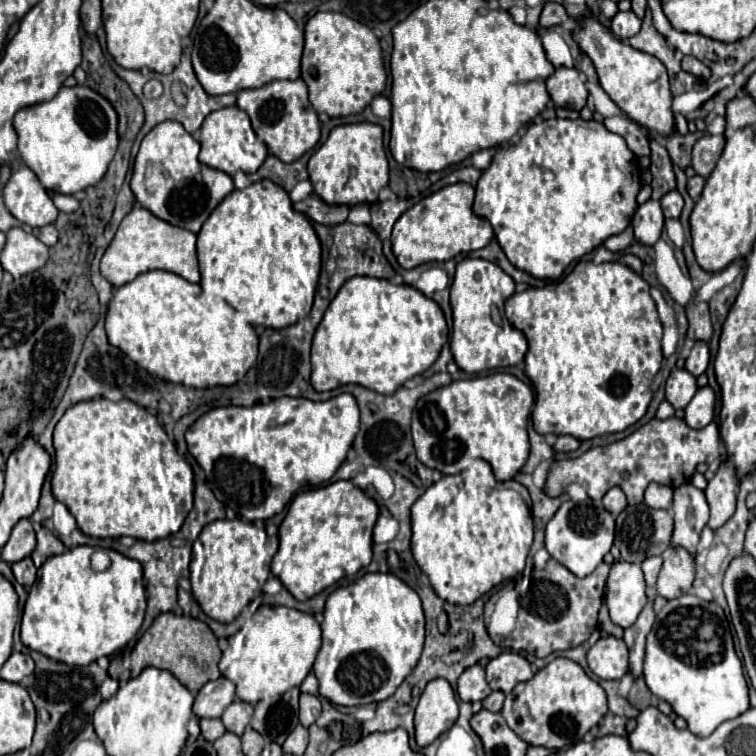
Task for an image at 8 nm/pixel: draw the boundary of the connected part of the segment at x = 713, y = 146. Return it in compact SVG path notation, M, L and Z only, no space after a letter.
M702 136L692 150L692 168L696 170L696 174L700 174L702 178L708 178L710 172L714 170L722 150L724 150L724 136Z

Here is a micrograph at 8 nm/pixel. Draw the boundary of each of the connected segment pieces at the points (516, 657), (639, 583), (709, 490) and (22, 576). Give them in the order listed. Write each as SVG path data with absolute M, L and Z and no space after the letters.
M502 652L492 658L486 666L486 680L492 690L500 690L504 694L512 692L512 688L520 682L526 682L534 676L532 666L526 658L514 652Z
M624 560L612 564L606 604L610 610L610 620L616 626L626 630L630 624L634 624L646 604L646 582L638 564Z
M726 456L716 470L714 478L706 486L706 498L710 504L710 522L708 526L712 530L720 528L736 508L736 492L738 492L738 478L736 470L730 464L730 458Z
M24 558L20 562L12 564L12 572L18 584L22 584L24 588L30 588L36 582L36 566L32 562L32 558Z

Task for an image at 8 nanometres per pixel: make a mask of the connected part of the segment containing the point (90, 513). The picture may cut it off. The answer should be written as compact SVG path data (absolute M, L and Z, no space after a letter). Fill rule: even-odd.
M94 398L68 408L54 428L54 472L52 494L76 518L78 528L96 538L132 536L154 542L176 534L192 508L192 468L176 452L176 446L156 416L150 416L132 400L112 402Z

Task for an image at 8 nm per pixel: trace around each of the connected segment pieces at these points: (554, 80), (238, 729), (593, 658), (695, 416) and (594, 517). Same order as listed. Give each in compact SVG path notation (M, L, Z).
M558 68L546 80L546 88L552 102L560 108L570 108L580 112L586 106L588 90L582 74L576 68Z
M234 700L222 714L222 722L226 730L238 736L242 736L244 728L250 724L250 718L252 718L252 706L242 700Z
M600 638L588 650L588 666L602 680L620 680L628 672L628 648L620 638Z
M710 386L700 388L690 404L686 406L686 424L690 428L704 428L714 420L714 408L716 408L716 394Z
M592 500L562 502L558 512L546 526L548 554L578 578L588 576L602 562L604 554L610 552L612 542L614 542L614 518L604 508L596 508Z

